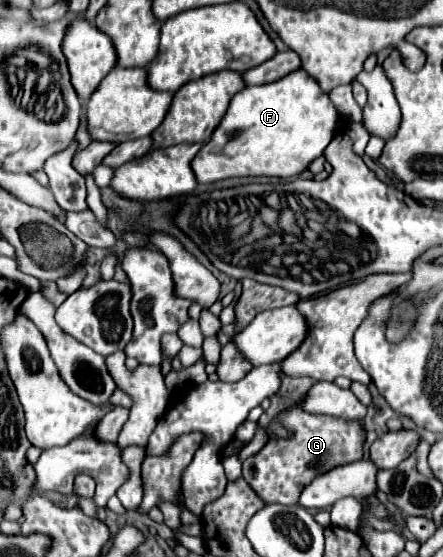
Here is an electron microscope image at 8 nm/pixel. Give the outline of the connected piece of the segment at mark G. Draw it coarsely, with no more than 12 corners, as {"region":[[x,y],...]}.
{"region":[[277,414],[289,438],[243,462],[271,504],[297,504],[313,478],[363,458],[357,420]]}

